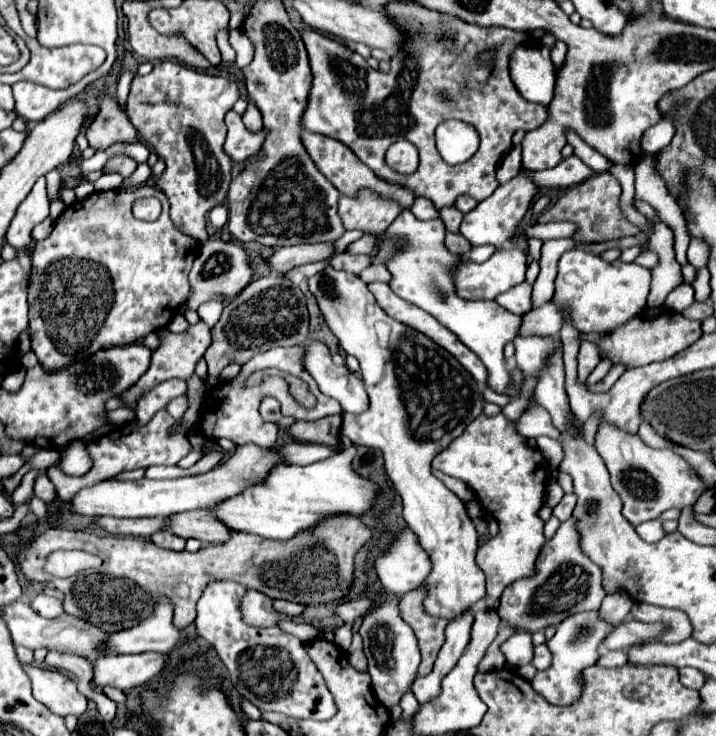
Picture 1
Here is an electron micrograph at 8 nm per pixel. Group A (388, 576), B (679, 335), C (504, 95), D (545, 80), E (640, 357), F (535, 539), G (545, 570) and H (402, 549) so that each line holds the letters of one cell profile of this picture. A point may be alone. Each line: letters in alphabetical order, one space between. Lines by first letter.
A H
B E
C
D
F
G

